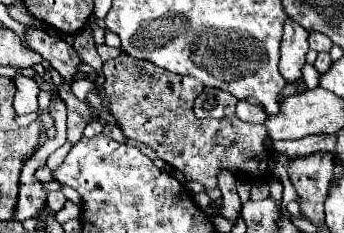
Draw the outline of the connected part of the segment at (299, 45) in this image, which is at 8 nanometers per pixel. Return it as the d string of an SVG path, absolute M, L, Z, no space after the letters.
M286 19L284 37L280 47L280 73L288 83L300 79L300 69L306 63L308 53L308 33L296 21Z

